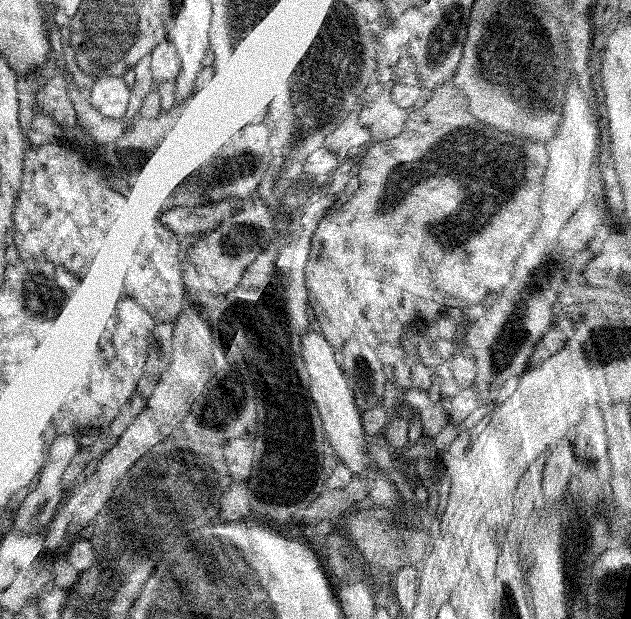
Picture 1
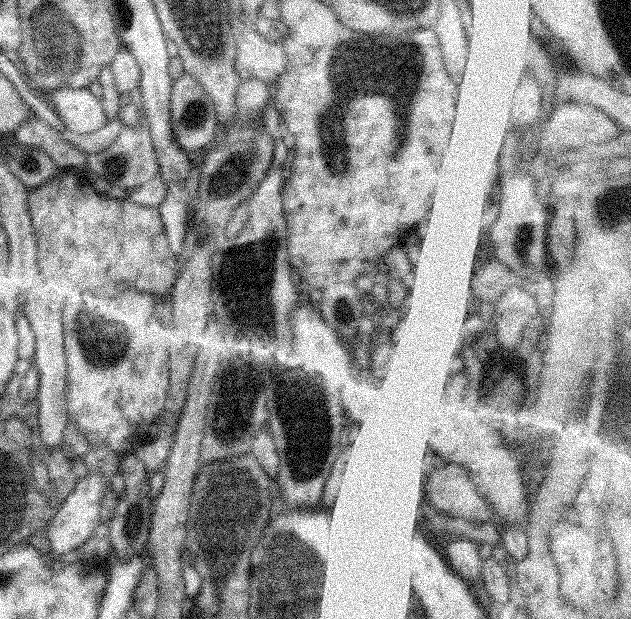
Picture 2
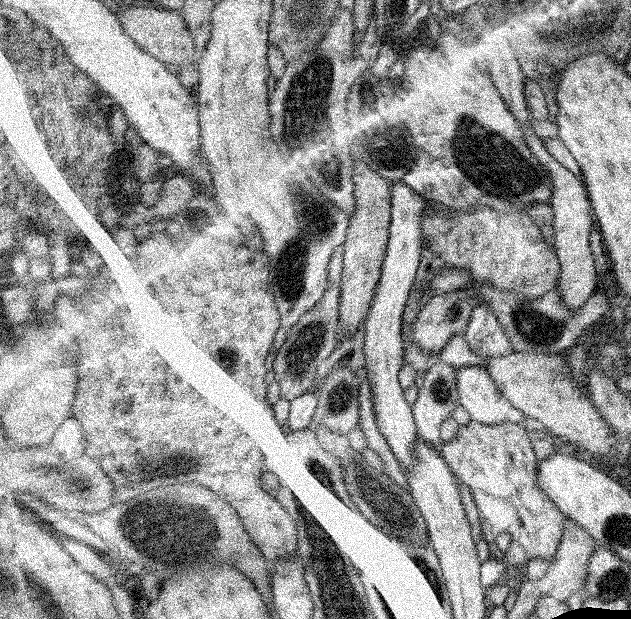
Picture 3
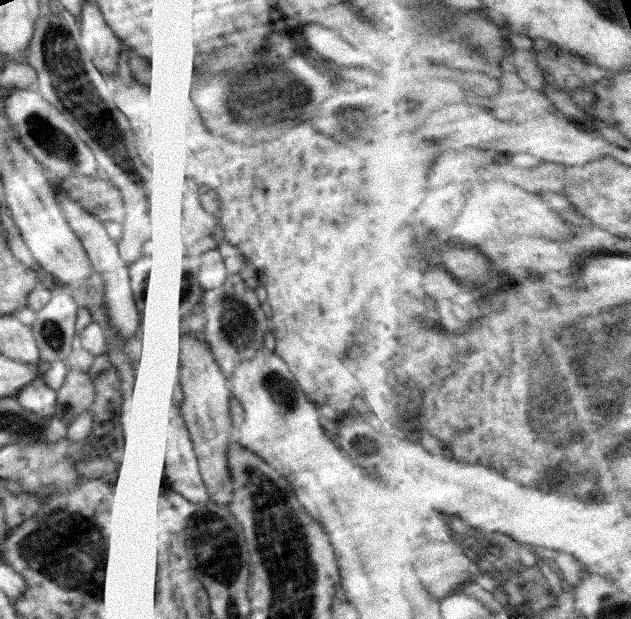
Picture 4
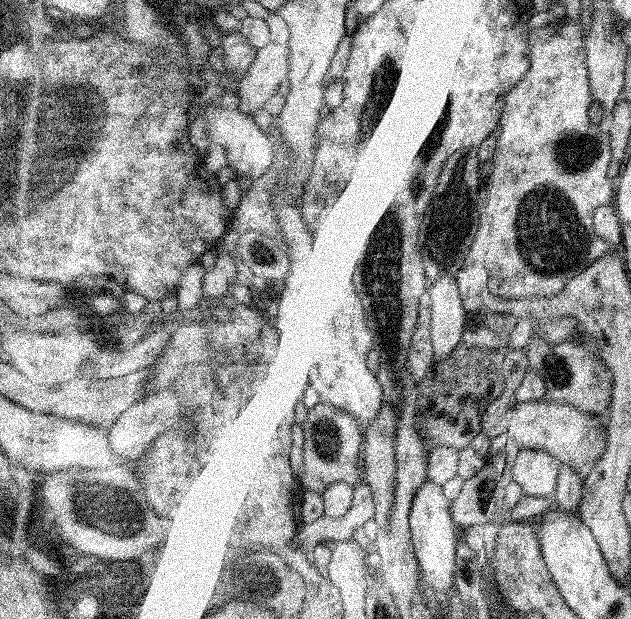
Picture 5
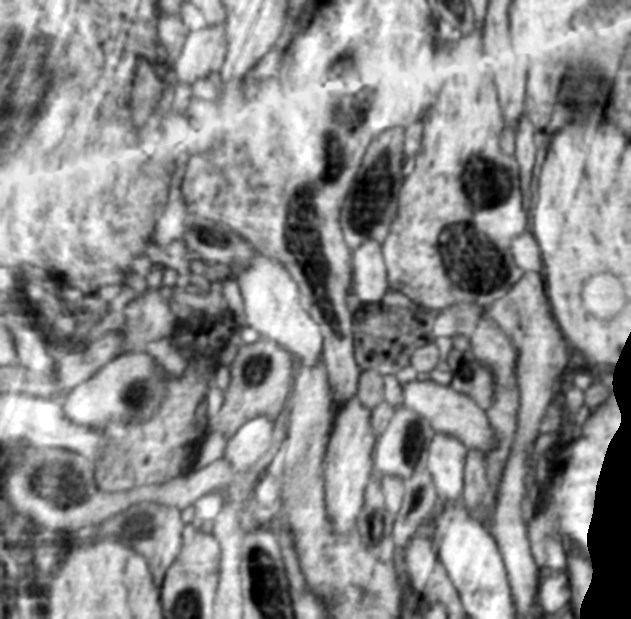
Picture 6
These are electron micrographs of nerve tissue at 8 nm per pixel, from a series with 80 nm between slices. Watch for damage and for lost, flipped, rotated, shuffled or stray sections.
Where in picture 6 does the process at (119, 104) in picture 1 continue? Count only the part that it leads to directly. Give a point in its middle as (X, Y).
(449, 460)

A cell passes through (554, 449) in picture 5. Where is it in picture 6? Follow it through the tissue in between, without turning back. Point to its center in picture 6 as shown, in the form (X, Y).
(449, 411)

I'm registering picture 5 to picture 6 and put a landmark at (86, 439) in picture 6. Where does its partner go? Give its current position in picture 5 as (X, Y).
(142, 466)

